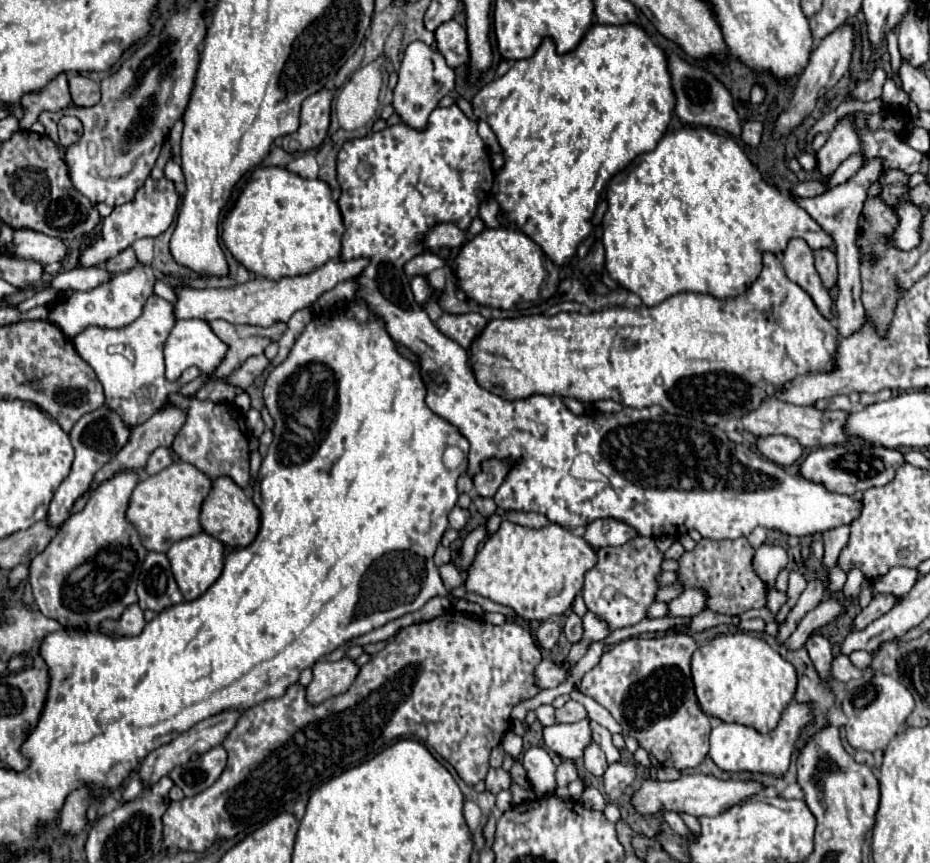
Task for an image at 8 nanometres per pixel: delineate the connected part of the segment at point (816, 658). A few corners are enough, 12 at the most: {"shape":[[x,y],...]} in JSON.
{"shape":[[811,633],[805,643],[815,669],[831,679],[831,643]]}

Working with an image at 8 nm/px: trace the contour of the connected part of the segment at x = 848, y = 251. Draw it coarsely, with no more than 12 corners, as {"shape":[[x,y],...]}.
{"shape":[[883,159],[817,197],[793,197],[835,243],[837,329],[865,321],[859,233],[869,187]]}

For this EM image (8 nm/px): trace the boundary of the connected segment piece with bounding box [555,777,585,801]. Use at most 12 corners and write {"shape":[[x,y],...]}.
{"shape":[[579,777],[567,787],[557,789],[557,797],[579,801],[583,779]]}

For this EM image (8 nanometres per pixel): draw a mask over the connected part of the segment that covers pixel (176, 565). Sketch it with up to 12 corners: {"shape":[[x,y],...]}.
{"shape":[[207,533],[167,551],[185,597],[201,597],[223,571],[223,543]]}

